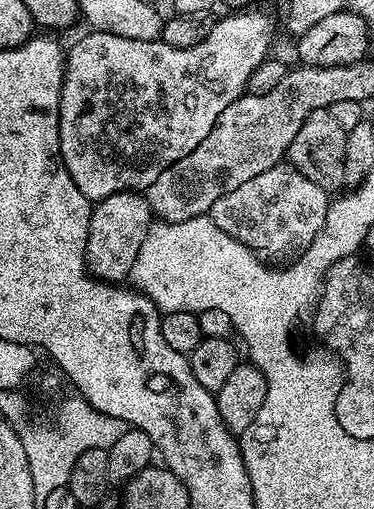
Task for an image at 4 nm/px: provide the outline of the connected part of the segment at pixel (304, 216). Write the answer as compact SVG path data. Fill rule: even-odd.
M278 165L219 197L208 216L223 229L223 233L227 233L227 237L235 237L235 241L247 245L252 251L266 256L292 256L321 232L330 202L330 192L315 185L315 181L307 181L307 177L291 165Z

